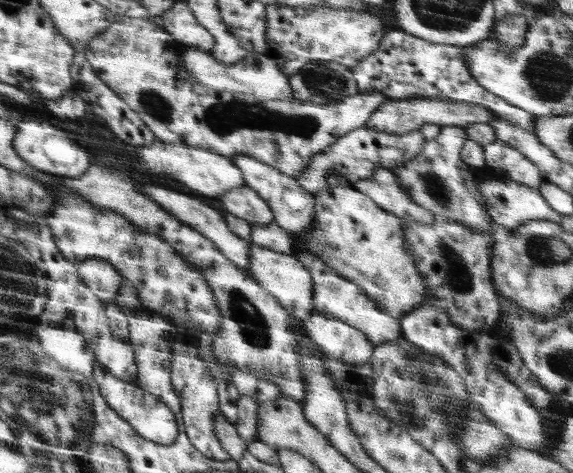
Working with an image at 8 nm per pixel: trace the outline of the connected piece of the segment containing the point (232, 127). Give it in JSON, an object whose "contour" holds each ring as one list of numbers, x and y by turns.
{"contour":[[118,16,117,21,93,38,83,52,102,81,137,111,158,141,203,147,227,158,247,155,293,178,304,174,316,155,324,153,338,138,357,130,384,103,390,101,390,97,382,92,358,93,349,98,342,98,340,102,322,105,296,98,261,100,255,95,216,91,197,83,181,59,181,42,175,40,168,31,150,18]]}

